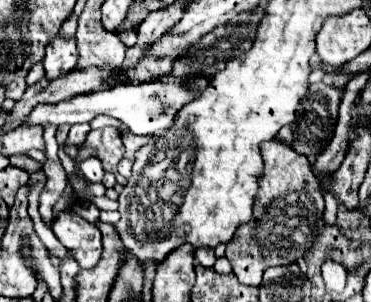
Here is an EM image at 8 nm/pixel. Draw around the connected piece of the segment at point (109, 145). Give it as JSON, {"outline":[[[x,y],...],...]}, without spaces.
{"outline":[[[106,126],[106,128],[94,130],[94,132],[90,130],[76,160],[96,156],[102,160],[102,166],[106,172],[112,172],[120,184],[126,184],[126,180],[116,172],[116,166],[122,160],[122,154],[124,154],[124,144],[122,144],[120,132],[112,126]]]}

